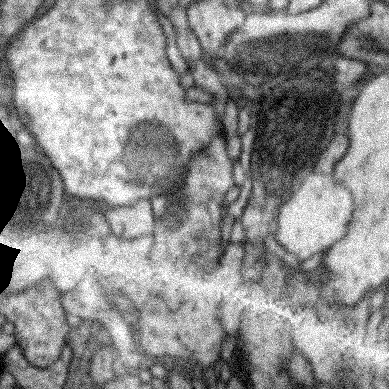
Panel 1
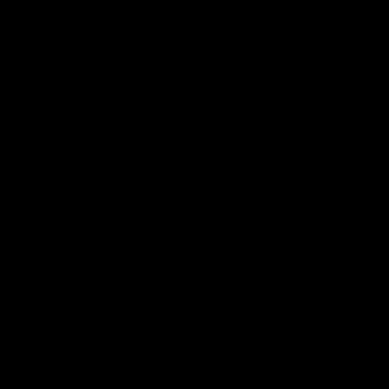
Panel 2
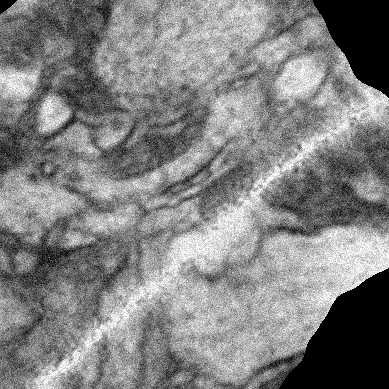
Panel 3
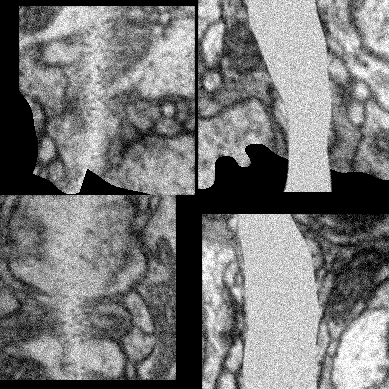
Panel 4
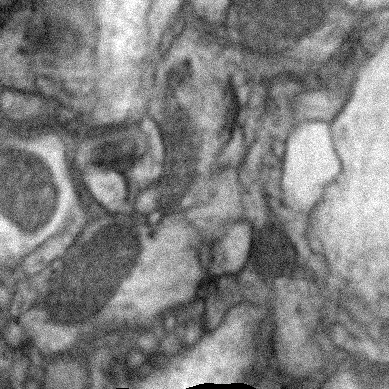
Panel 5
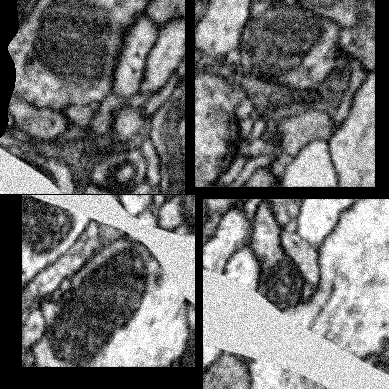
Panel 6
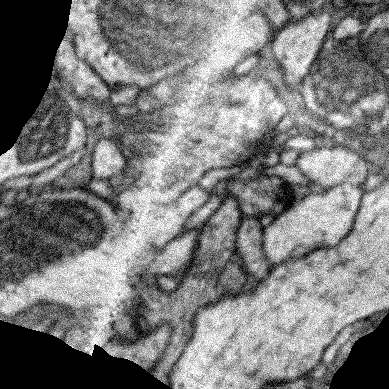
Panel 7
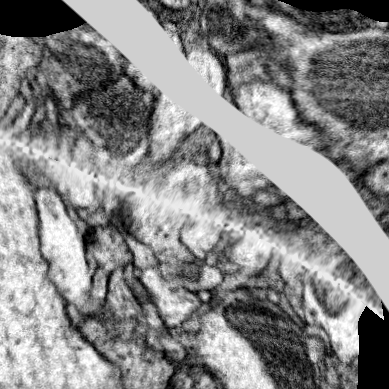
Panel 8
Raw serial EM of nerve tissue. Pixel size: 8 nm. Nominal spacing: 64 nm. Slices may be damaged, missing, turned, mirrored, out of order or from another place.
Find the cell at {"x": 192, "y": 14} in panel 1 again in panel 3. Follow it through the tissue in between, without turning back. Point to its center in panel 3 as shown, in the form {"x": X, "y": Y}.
{"x": 300, "y": 78}

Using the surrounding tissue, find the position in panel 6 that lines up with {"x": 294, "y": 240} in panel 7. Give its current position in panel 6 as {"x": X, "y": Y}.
{"x": 321, "y": 225}

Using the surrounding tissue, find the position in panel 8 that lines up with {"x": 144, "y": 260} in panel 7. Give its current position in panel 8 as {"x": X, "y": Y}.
{"x": 178, "y": 341}

